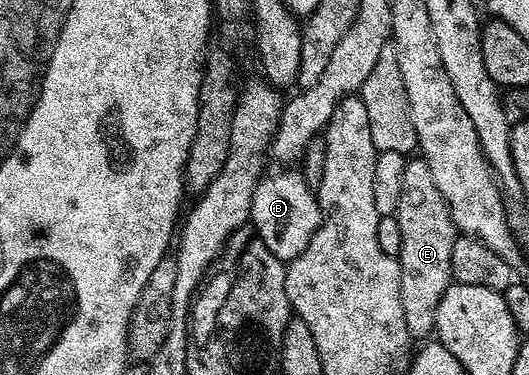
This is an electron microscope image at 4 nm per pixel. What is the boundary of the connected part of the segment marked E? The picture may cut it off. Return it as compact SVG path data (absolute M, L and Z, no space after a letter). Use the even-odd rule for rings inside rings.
M420 156L411 157L407 161L404 170L404 192L396 217L400 224L400 236L404 236L404 244L397 256L398 263L402 265L404 320L408 320L408 328L415 339L426 340L435 333L434 325L440 302L446 289L452 285L452 244L456 244L460 231L454 225L444 196L440 196L440 188L436 188L436 180L432 180L432 168L428 168L428 164Z

